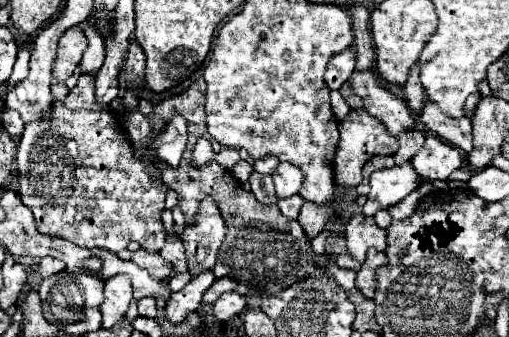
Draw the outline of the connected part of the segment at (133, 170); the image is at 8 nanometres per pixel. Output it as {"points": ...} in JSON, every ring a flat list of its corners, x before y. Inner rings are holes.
{"points":[[82,73,80,79,78,79,78,85,74,89,70,89,70,93,66,95,64,101,54,101,52,107,50,107,50,117,48,119,38,119,38,121,32,121,24,127,24,133,18,141,18,151,16,151,16,163,18,163,18,195,22,199,24,205,28,205,34,213,34,219,36,219,36,229,44,235,50,235,50,237,58,237,58,239,68,239,80,247,100,247,100,249,106,249,110,253,120,253,122,249,126,249,126,245,130,241,138,241,144,249,148,251,160,251,166,243,166,229,164,229,164,223,162,223,162,211,166,209,166,191,168,191,168,185,162,183,162,179,154,179,150,177,150,169,160,169,158,165,160,163,166,163,168,167,176,167,182,159,182,153,186,149,186,141,188,141,188,125,186,125,186,119,180,117,180,115,174,115,170,123,164,125,164,129,156,135,150,137,148,145,142,147,134,147,128,139,128,133,122,125,122,121,118,119,118,115,112,111,110,105,98,105,96,97,94,97,94,77,90,77,90,73]]}

